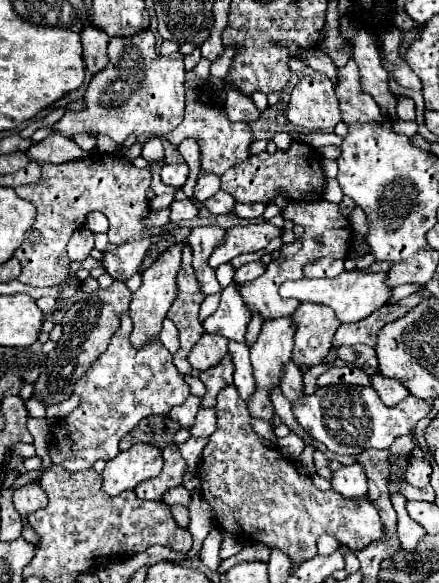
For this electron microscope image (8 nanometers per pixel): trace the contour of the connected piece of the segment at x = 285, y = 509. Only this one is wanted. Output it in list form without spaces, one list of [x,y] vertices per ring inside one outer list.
[[[236,386],[220,390],[216,412],[218,430],[208,438],[198,476],[202,480],[202,496],[212,506],[222,530],[248,542],[264,542],[270,548],[280,548],[294,564],[316,556],[316,538],[320,534],[334,536],[354,552],[384,538],[384,524],[368,496],[340,498],[334,490],[318,490],[308,476],[298,474],[292,460],[258,440]]]

